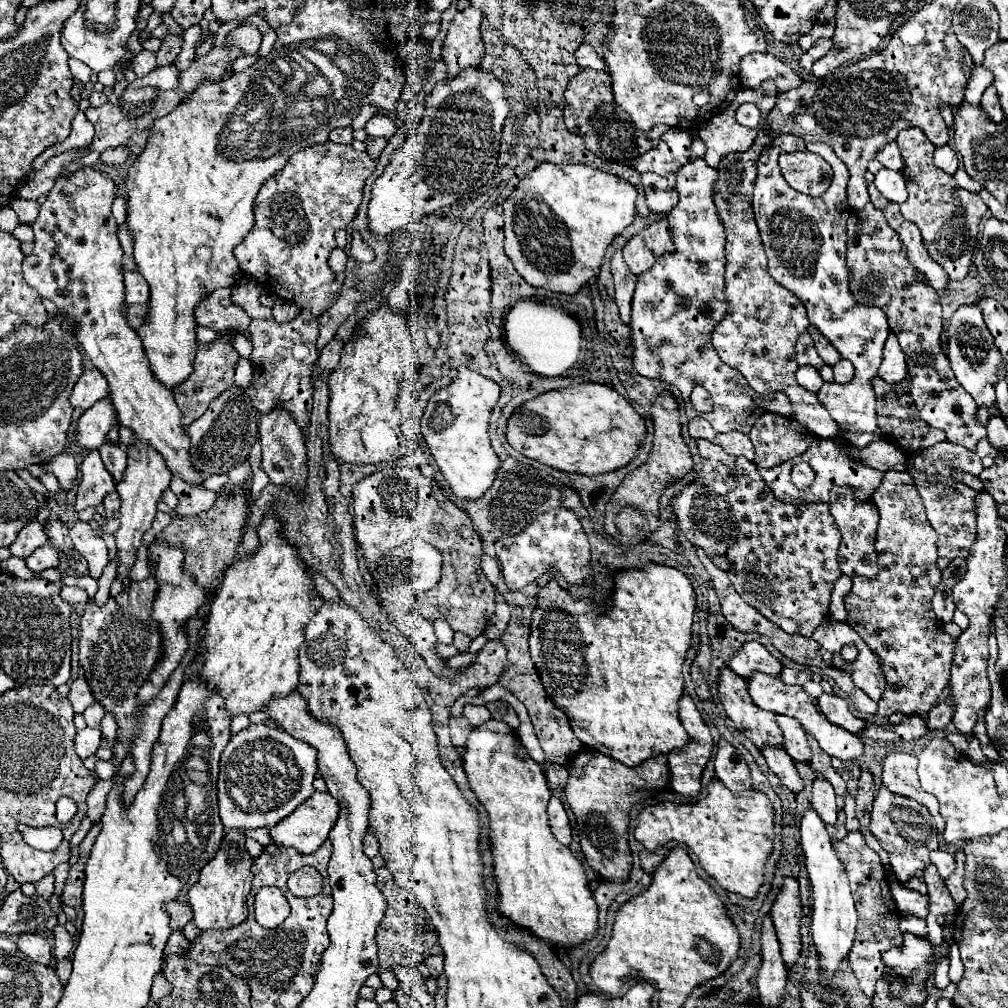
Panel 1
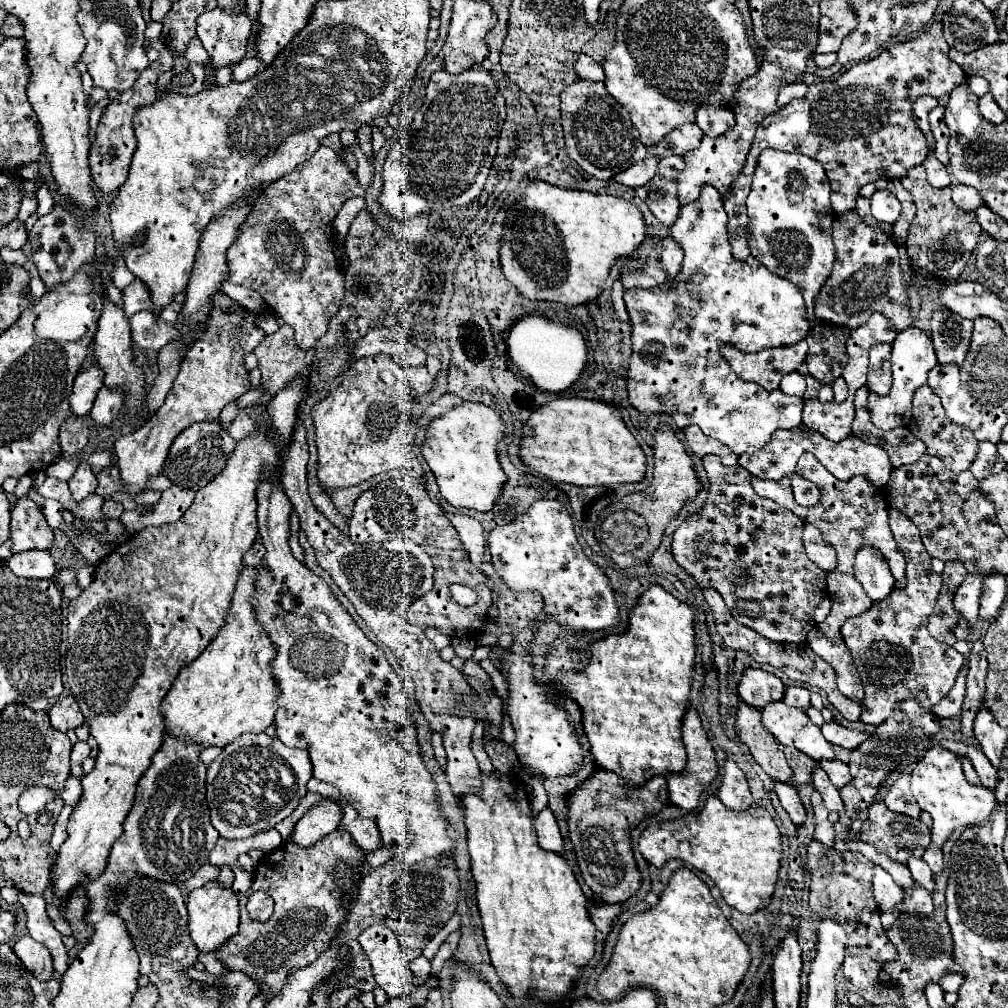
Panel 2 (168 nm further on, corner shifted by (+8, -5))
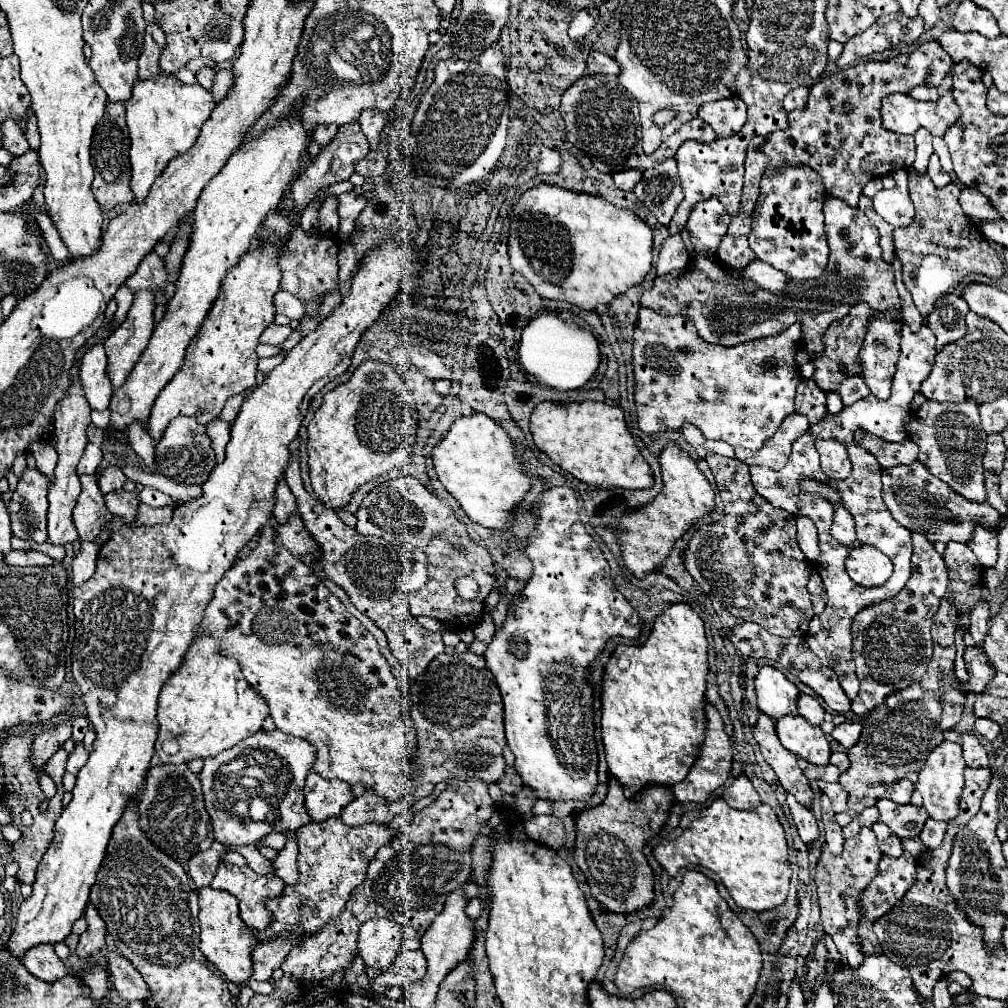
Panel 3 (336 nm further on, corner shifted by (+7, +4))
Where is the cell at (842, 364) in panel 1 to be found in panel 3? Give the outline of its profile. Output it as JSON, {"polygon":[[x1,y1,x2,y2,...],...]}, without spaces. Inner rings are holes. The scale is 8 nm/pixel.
{"polygon":[[861,375,845,377,837,391,839,391,841,399,843,399,843,405,853,405,857,399,863,399,863,395,869,395,869,387,865,385]]}

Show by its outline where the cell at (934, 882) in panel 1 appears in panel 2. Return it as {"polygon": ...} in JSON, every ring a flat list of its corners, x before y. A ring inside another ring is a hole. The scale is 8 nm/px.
{"polygon":[[912,858,908,862,908,870,912,872,912,878,922,884,928,892,932,892,934,888,934,878,932,878,932,870,928,868,928,864,922,858]]}

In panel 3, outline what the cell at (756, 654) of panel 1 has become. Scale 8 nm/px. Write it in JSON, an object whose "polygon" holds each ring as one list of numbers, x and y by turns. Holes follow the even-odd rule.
{"polygon":[[763,665,755,677,755,693,759,709,773,719,779,719,789,713,797,713,795,699,799,689,775,667]]}

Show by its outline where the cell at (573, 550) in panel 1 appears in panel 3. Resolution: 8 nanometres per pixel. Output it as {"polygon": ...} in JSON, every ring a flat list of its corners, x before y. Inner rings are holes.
{"polygon":[[551,487,547,491,541,493,539,501,531,505,533,511,533,521,535,527,529,533,529,537,525,541,521,539,513,539,511,543,515,543,517,547,521,547,521,551,531,559,533,563,533,575,529,579,529,583,523,587,523,591,519,593,519,597,513,601,513,611,507,613,505,625,503,629,499,629,493,637,493,641,487,645,485,651,485,661,489,671,493,673,501,697,503,697,503,705,505,705,505,733,507,733,507,743,515,755,515,769,517,773,523,777,525,785,533,787,537,797,545,797,545,799,585,799,595,791,597,785,597,747,595,747,595,725,593,725,593,693,591,693,591,685,587,681,585,675,585,667,603,651,605,641,611,637,623,637,623,639,635,639,639,635,639,615,635,613,635,609,629,605,629,601,615,589,615,583,609,575,609,563,605,561,601,549,597,547,597,543,593,541,593,537,585,531,585,527,579,521,577,515,577,499,573,489,569,487]]}

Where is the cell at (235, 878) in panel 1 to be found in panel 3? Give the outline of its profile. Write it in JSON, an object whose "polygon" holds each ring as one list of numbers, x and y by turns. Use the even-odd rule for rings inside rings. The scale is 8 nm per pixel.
{"polygon":[[201,887,197,889,199,895,199,923,201,923,201,953,215,963,221,973,233,981,233,983,247,983,251,975,251,951,255,947,255,937,249,927,245,927,245,921,239,915,237,897,233,897,229,891,219,891,213,887]]}

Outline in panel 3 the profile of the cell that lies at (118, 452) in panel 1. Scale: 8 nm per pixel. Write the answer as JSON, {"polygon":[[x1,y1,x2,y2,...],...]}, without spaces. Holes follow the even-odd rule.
{"polygon":[[115,465,105,467,105,469,99,473,99,477,97,477,97,483,99,483,99,489,103,491,103,495,105,495,105,493,111,493,111,491,123,489,125,481,127,481,127,477,125,477,123,471,121,471,119,467,115,467]]}

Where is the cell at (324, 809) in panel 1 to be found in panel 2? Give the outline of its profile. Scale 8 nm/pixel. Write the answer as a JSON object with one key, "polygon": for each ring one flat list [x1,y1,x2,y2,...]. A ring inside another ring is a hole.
{"polygon":[[324,798,318,804,314,804,298,822,292,832,290,842,296,842,300,846,312,846,330,832,338,828,342,820,342,808,332,798]]}

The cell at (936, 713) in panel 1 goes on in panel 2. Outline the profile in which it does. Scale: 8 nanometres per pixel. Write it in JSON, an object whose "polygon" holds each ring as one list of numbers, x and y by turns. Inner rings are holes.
{"polygon":[[964,666,964,668,958,672,958,678,956,678,954,688,932,708,932,712,934,712,940,720,946,720,946,718,952,718,952,716,960,714,962,702,964,702,964,696,966,696,966,674,968,674,968,666]]}

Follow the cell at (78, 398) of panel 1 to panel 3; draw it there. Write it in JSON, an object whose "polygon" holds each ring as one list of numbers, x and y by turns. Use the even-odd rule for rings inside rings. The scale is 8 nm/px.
{"polygon":[[91,345,79,359,79,381,91,409,103,411,109,407,111,381,105,373,107,355,103,345]]}

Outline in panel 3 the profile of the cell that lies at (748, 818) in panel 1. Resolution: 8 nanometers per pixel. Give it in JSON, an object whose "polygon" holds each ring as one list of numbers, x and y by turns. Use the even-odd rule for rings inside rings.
{"polygon":[[717,797,709,807,685,813,677,831,681,831,677,839,665,839,653,847,655,859,671,877,681,867,701,865,719,875,741,909,765,911,785,901,791,877,787,841,783,825,769,805,761,803,751,811,737,811]]}

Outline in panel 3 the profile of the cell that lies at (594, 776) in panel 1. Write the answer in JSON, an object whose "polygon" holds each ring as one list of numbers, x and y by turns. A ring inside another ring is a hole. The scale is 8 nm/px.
{"polygon":[[611,777,603,803,577,813,575,863,581,867,591,895,601,903,601,909,631,913,653,901,653,871,643,855,643,845,665,825,673,801,671,787,655,783,645,787,641,797,627,799,621,783]]}

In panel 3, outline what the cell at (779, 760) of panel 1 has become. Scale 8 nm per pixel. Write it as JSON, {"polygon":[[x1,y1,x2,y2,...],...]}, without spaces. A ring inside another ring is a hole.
{"polygon":[[787,793,787,805,791,809,793,823,801,835,803,843,811,845,819,837,819,829,817,829,817,821,815,821,813,811,809,807,805,807,803,803,799,803,791,793]]}

